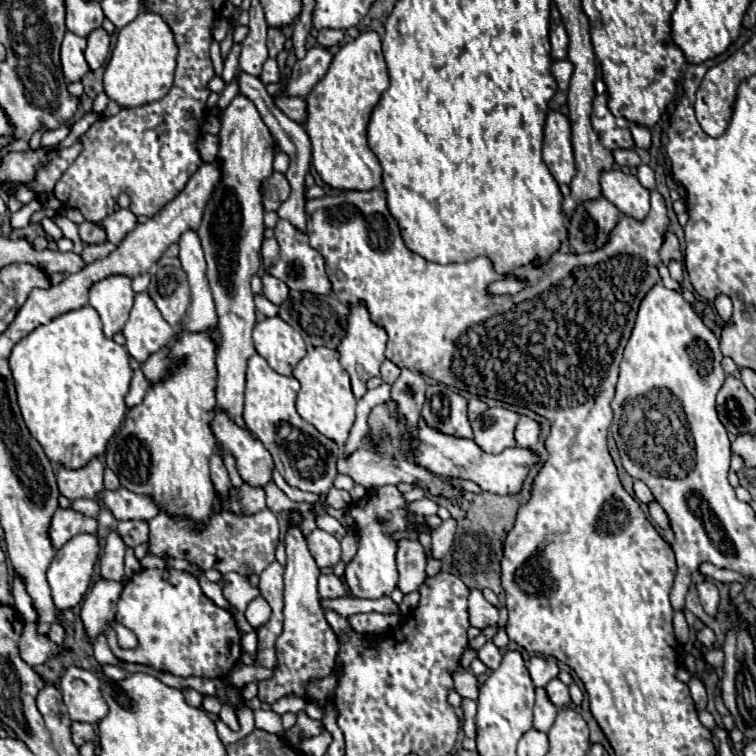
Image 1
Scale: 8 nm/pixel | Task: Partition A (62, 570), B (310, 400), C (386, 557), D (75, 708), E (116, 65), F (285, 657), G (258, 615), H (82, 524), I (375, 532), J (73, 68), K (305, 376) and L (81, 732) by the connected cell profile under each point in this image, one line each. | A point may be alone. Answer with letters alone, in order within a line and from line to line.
A
B K
C I
D
E
F
G
H
J
L

